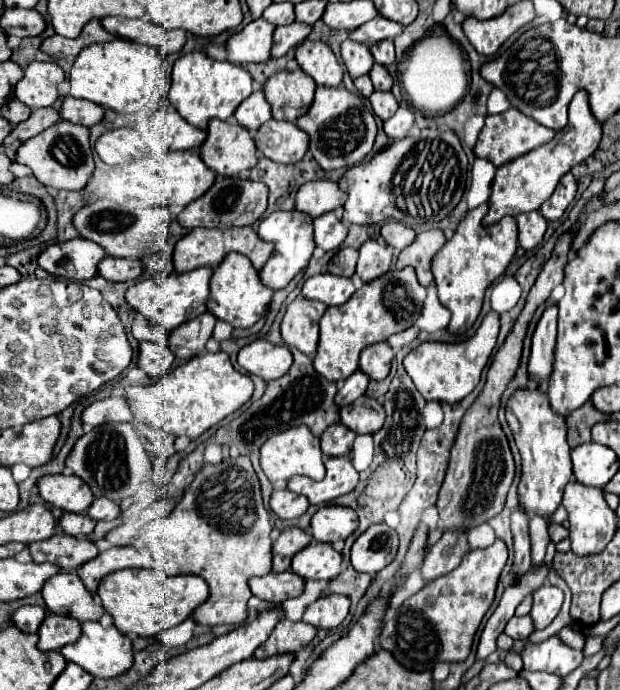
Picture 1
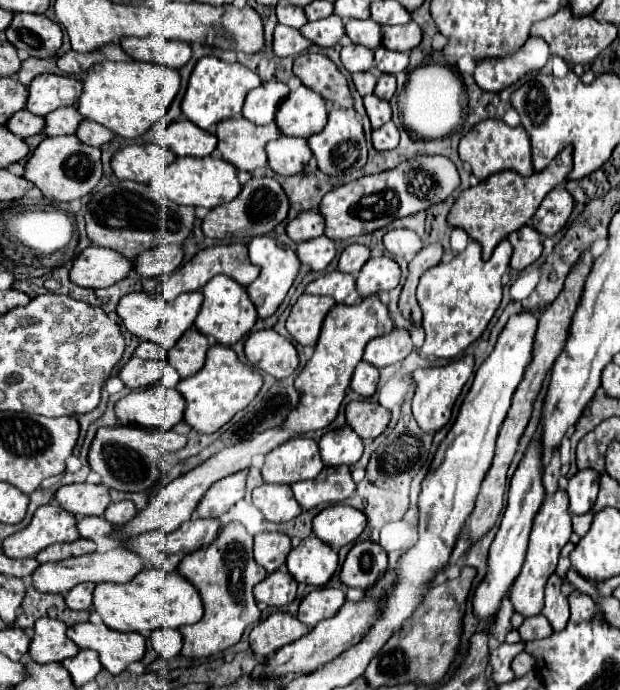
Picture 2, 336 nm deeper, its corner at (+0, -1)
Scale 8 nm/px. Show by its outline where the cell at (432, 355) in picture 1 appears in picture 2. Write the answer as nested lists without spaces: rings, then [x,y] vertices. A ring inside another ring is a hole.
[[[462,356],[446,366],[432,366],[432,368],[420,368],[412,372],[412,380],[416,384],[416,392],[412,398],[412,412],[414,418],[418,422],[418,426],[428,432],[434,434],[438,428],[442,428],[450,416],[452,416],[452,406],[458,398],[458,394],[462,392],[464,384],[468,382],[468,378],[474,372],[474,356]]]

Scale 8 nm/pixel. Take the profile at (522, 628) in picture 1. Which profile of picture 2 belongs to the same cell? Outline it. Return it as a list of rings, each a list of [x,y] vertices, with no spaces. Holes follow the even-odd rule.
[[[538,614],[538,616],[524,618],[524,622],[522,622],[522,626],[518,628],[518,632],[520,632],[522,640],[528,642],[528,640],[536,640],[536,638],[546,638],[546,636],[550,636],[550,634],[552,634],[552,626],[548,624],[548,620],[546,620],[542,614]]]

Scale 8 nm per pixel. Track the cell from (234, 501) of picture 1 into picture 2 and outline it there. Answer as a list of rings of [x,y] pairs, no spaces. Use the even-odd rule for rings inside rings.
[[[230,520],[228,524],[220,526],[218,540],[208,544],[208,548],[198,548],[196,552],[190,552],[178,564],[178,574],[190,580],[190,584],[200,592],[200,598],[204,602],[202,620],[180,628],[184,638],[182,656],[200,658],[226,650],[242,638],[246,626],[260,620],[260,608],[254,602],[252,588],[268,574],[260,564],[256,564],[252,556],[252,546],[254,538],[248,534],[248,530],[240,522]]]

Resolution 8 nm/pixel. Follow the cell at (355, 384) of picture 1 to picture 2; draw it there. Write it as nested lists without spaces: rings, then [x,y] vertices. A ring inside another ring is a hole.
[[[360,362],[354,370],[350,388],[356,394],[360,394],[362,398],[372,398],[376,392],[376,386],[378,386],[378,368],[374,368],[366,362]]]

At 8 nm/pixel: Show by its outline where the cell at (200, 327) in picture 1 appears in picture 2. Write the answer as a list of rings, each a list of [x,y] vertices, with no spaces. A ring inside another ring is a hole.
[[[190,328],[176,342],[176,346],[168,350],[168,362],[178,370],[180,378],[188,378],[204,366],[206,350],[208,350],[208,338],[196,328]]]

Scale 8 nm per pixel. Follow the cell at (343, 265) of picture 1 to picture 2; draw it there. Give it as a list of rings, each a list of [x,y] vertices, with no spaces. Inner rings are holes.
[[[350,244],[350,246],[340,254],[338,270],[356,276],[356,274],[360,272],[360,268],[366,264],[368,258],[370,258],[370,250],[368,250],[366,246],[362,246],[362,244]]]

